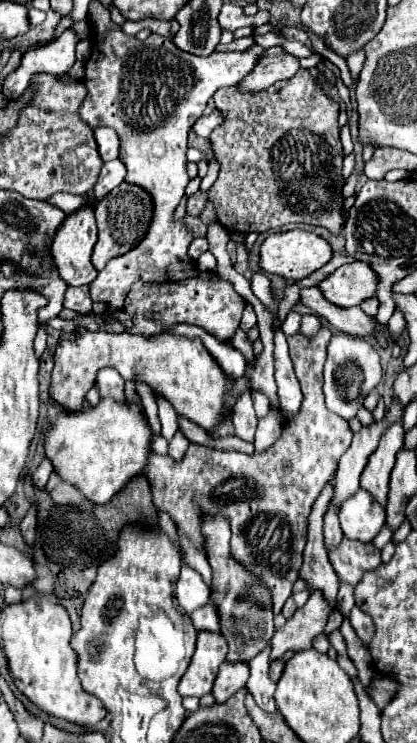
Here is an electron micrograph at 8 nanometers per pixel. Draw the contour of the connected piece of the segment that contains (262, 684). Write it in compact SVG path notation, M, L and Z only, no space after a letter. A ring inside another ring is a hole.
M271 642L265 646L265 650L261 650L251 662L251 676L247 682L247 690L255 696L255 702L265 710L275 714L275 700L273 700L273 692L275 692L275 682L271 682L269 678L269 654L271 654Z

